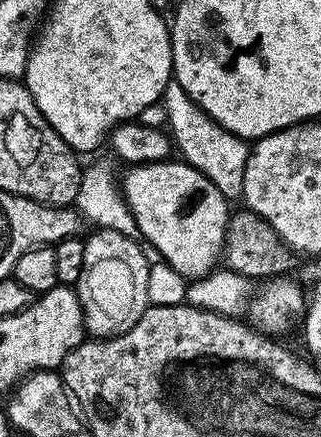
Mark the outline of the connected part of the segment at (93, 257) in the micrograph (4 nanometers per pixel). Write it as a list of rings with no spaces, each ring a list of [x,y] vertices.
[[[102,228],[95,233],[93,238],[85,241],[83,275],[79,275],[75,286],[77,298],[90,338],[118,337],[123,331],[131,331],[150,306],[147,299],[149,264],[143,259],[137,242],[126,235]]]

